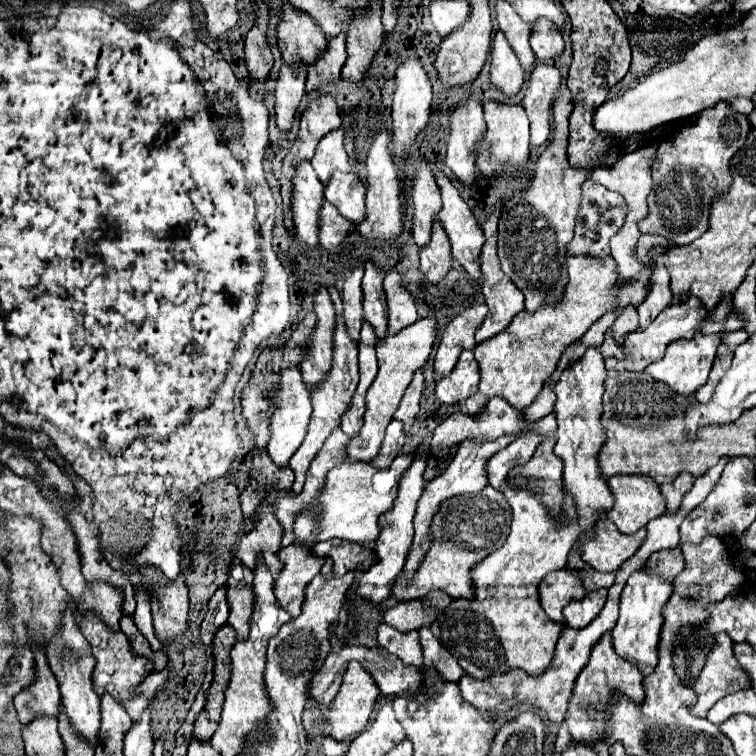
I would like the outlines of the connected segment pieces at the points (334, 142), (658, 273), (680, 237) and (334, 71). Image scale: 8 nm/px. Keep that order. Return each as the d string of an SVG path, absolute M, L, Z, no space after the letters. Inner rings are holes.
M332 130L328 134L324 134L316 146L312 168L318 172L318 178L326 184L326 180L330 178L330 172L340 170L340 172L350 172L350 164L348 164L348 154L344 150L344 130Z
M656 264L650 274L648 294L642 300L642 304L636 308L642 328L646 328L646 324L650 324L650 320L654 320L654 316L658 316L658 312L662 312L662 308L668 308L672 304L668 284L670 284L668 270L662 264Z
M718 102L714 108L704 110L696 122L676 138L658 146L658 162L654 162L654 186L648 196L648 216L640 222L640 232L664 236L672 244L690 244L708 228L710 196L716 190L730 186L730 156L744 146L750 132L744 114L732 110L730 102ZM716 188L716 190L710 190Z
M344 36L328 38L326 50L308 64L308 78L306 78L306 90L314 90L320 84L326 84L330 80L340 78L340 68L346 62L346 42Z

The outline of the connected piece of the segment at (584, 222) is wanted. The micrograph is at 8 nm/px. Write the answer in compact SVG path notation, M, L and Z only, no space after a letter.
M588 178L582 184L582 200L580 200L578 216L576 216L574 238L566 244L568 256L584 254L590 258L600 258L600 260L608 258L610 256L610 238L614 234L618 234L618 230L622 228L622 224L626 222L626 214L628 214L628 204L618 192L612 192L612 190L604 188L602 184Z

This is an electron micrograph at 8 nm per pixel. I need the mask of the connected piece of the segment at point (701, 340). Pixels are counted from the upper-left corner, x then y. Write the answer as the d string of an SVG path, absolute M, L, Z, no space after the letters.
M700 326L700 328L696 330L694 338L690 338L690 340L682 340L682 338L680 338L680 340L676 340L674 344L670 344L670 346L666 348L664 358L652 362L652 364L646 368L646 372L648 372L652 378L656 378L656 380L666 382L674 392L684 394L684 396L690 396L690 394L694 394L700 386L706 384L720 342L722 342L722 334L702 334L702 326Z

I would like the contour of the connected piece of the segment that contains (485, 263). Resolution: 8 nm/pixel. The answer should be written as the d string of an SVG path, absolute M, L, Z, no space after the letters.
M500 200L494 204L494 210L486 216L484 224L482 224L482 232L486 236L486 242L482 246L482 252L480 252L480 270L482 270L482 294L484 294L484 300L486 300L486 306L490 310L490 314L484 318L482 326L476 330L476 342L480 340L488 340L492 338L494 334L502 332L514 314L522 312L524 310L524 296L522 292L516 288L516 284L502 272L500 268L500 262L498 262L498 256L496 256L496 228L498 228L498 214L500 214Z

